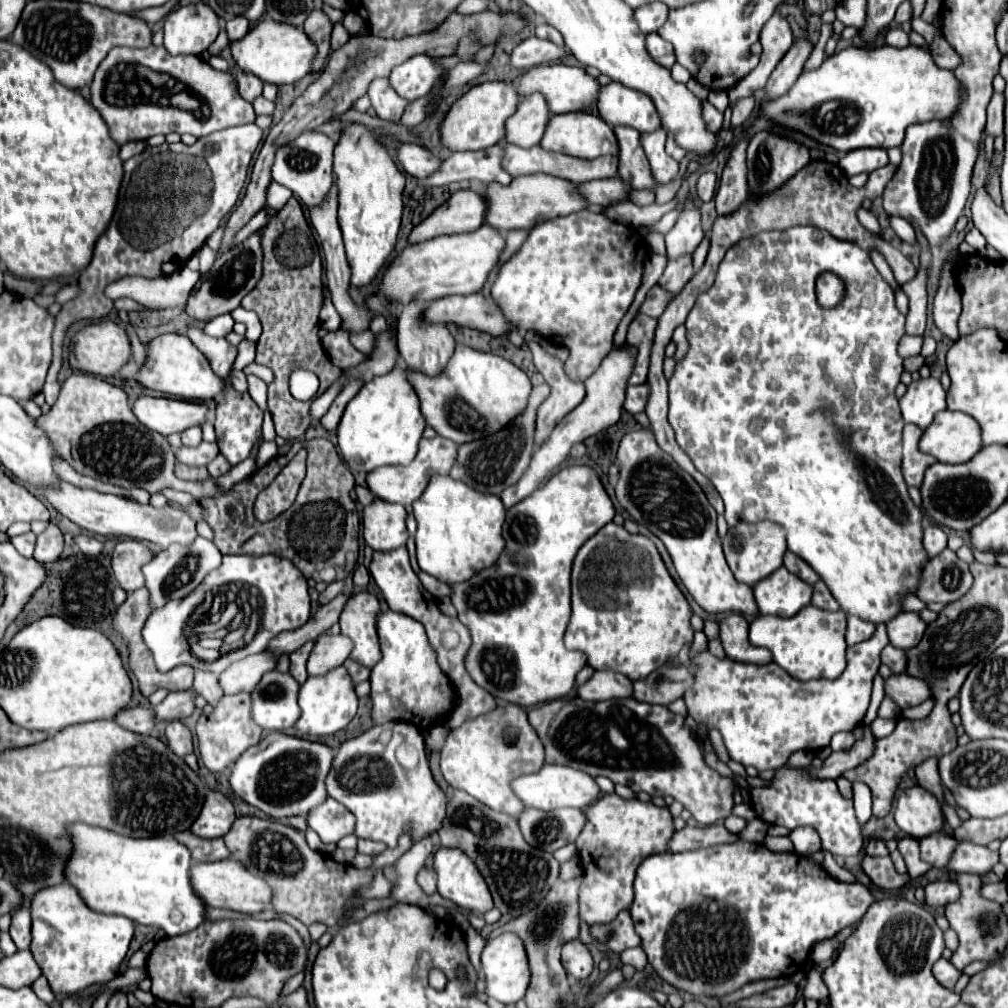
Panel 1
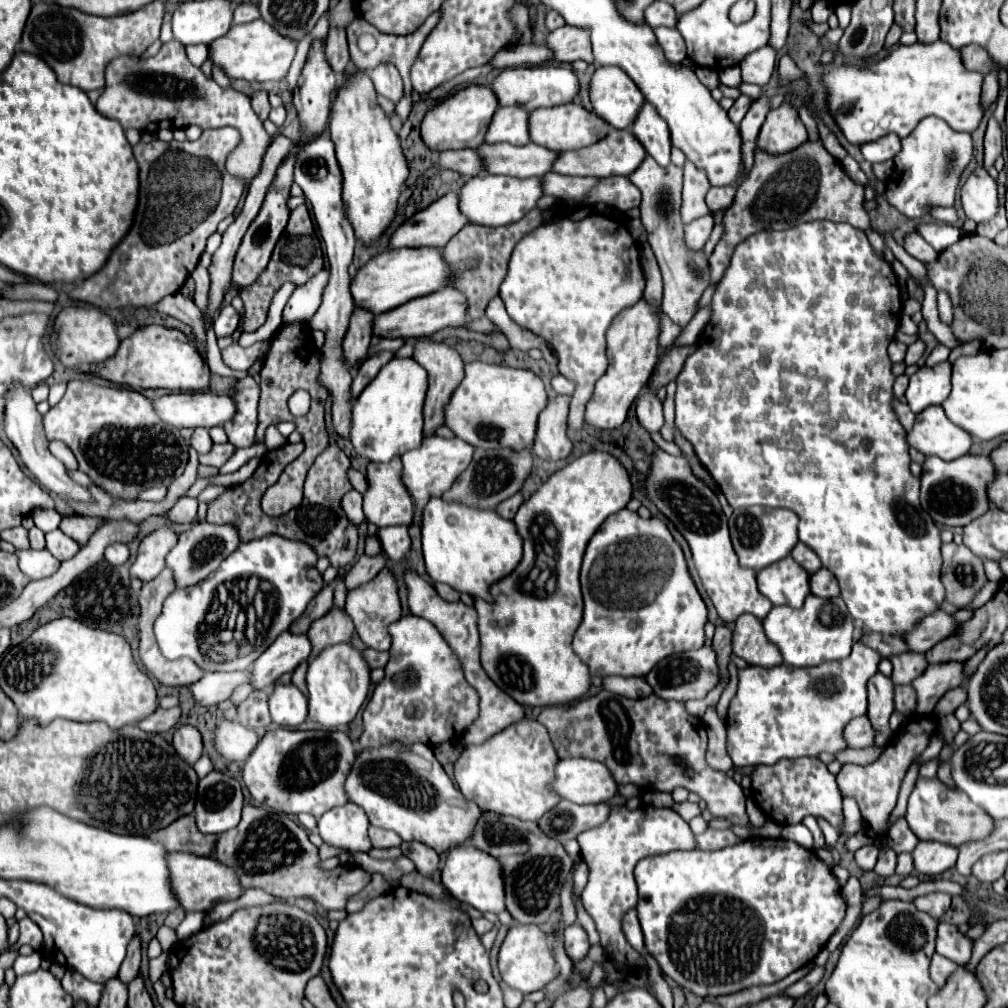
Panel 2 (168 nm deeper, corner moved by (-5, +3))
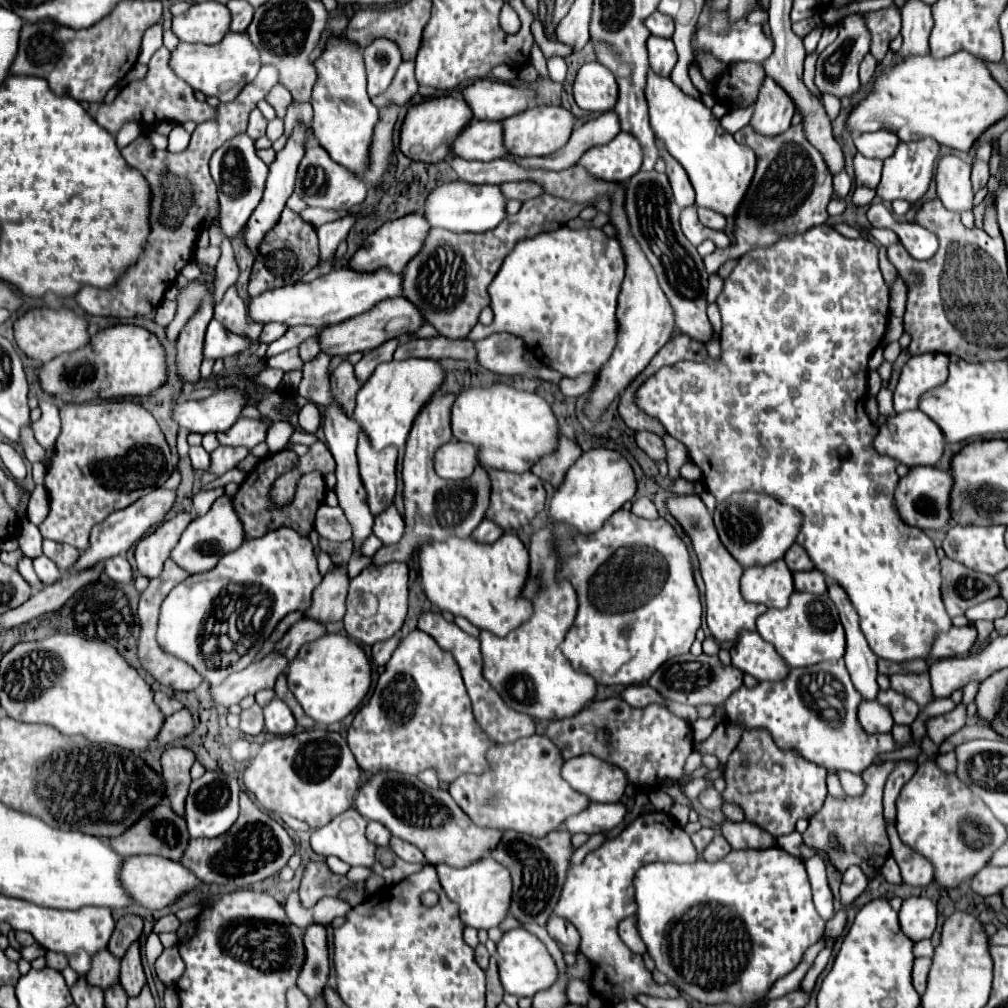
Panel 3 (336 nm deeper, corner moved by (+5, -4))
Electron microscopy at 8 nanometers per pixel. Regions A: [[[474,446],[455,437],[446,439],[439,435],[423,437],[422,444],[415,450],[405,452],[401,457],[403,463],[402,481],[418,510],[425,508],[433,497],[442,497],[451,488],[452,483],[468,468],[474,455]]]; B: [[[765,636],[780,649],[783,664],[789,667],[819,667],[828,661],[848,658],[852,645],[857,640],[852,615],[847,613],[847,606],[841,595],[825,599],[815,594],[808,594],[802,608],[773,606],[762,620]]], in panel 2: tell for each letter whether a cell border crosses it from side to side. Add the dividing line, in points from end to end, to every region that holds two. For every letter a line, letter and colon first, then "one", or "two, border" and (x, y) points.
A: one
B: one

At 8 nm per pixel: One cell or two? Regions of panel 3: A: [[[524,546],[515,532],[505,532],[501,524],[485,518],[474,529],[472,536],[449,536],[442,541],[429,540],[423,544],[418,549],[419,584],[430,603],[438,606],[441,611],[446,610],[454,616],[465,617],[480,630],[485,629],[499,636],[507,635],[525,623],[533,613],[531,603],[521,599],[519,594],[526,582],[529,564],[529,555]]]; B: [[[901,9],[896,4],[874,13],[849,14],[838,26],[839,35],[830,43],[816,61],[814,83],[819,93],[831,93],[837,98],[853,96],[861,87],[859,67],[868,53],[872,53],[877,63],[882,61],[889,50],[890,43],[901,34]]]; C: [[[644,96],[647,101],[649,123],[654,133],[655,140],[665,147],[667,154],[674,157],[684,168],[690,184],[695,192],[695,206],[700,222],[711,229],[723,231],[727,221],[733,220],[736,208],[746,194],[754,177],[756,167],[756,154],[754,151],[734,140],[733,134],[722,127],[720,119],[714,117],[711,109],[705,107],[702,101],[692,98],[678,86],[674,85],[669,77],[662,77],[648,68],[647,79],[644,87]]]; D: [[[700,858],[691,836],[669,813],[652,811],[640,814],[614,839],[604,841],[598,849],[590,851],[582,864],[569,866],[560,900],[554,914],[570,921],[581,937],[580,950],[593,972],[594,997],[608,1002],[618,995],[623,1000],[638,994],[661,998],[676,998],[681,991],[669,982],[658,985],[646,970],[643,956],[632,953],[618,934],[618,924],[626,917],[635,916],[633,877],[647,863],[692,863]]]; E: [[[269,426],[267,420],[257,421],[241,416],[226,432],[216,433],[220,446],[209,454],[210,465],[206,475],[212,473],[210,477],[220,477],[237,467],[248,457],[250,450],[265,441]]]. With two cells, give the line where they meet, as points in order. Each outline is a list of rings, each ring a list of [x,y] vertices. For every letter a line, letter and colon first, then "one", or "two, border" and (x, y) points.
A: two, border (504, 531), (498, 538), (489, 543), (481, 542), (472, 535)
B: two, border (865, 14), (865, 23), (870, 33), (870, 52)
C: two, border (697, 206), (712, 207), (723, 214), (727, 220)
D: one
E: two, border (220, 445), (245, 446), (249, 450)

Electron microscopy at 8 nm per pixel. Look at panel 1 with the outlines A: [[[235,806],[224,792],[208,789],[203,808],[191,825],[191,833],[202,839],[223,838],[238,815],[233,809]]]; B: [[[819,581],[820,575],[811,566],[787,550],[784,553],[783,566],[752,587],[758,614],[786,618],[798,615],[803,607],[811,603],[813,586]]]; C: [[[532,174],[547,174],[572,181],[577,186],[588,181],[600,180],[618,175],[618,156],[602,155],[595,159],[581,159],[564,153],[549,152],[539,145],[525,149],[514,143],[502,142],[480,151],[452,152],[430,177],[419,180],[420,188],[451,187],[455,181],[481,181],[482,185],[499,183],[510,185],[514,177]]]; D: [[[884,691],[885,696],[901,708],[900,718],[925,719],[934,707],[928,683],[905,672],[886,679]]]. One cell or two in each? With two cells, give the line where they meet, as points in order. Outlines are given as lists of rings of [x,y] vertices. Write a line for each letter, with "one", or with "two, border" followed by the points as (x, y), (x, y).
A: one
B: two, border (783, 566), (798, 576), (812, 586)
C: two, border (500, 144), (502, 149), (501, 166), (513, 177)
D: two, border (930, 698), (915, 705), (901, 710)

